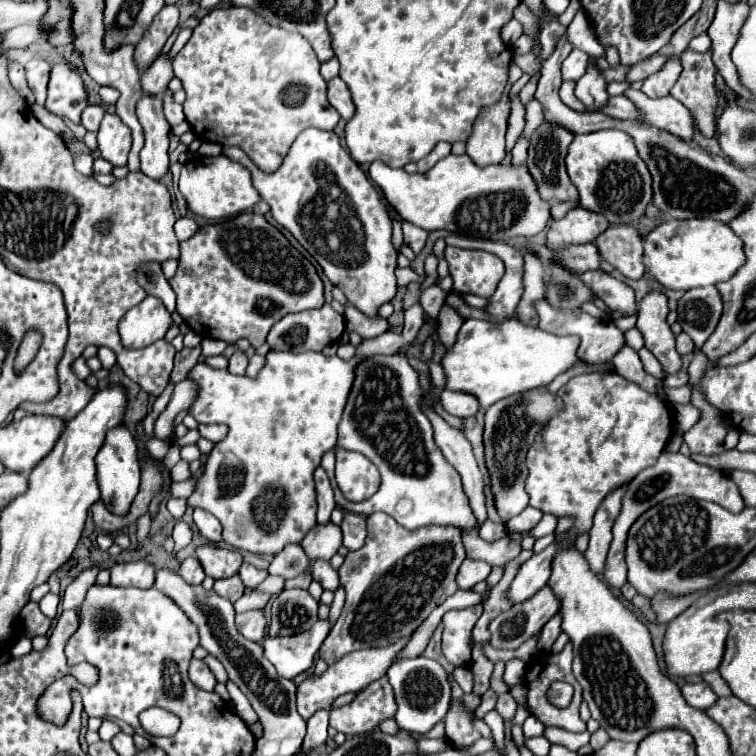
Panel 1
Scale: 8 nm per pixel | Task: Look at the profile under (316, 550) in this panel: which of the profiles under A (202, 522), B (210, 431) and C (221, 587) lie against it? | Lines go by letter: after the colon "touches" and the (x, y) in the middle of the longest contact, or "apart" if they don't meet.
A: apart
B: apart
C: apart

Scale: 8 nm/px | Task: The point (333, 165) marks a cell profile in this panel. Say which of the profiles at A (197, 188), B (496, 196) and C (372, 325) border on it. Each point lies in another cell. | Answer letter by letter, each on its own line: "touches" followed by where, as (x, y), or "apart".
A: touches (248, 169)
B: touches (370, 179)
C: touches (361, 311)

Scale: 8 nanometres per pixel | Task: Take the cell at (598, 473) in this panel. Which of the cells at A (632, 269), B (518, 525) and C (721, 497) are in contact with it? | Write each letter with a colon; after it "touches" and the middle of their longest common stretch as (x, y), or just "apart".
A: apart
B: touches (536, 508)
C: touches (646, 468)

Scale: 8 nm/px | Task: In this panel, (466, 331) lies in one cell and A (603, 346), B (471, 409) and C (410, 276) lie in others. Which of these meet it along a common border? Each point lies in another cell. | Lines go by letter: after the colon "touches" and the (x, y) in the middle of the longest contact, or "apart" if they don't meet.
A: touches (565, 335)
B: touches (469, 394)
C: apart

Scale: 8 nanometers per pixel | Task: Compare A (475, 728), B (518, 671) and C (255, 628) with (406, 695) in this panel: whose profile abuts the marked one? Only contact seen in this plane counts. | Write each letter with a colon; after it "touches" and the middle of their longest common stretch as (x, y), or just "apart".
A: touches (451, 694)
B: apart
C: apart

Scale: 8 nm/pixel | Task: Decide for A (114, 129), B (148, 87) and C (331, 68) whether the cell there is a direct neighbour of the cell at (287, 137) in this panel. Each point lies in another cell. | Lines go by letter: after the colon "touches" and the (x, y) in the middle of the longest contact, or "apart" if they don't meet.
A: apart
B: touches (172, 69)
C: touches (320, 73)

